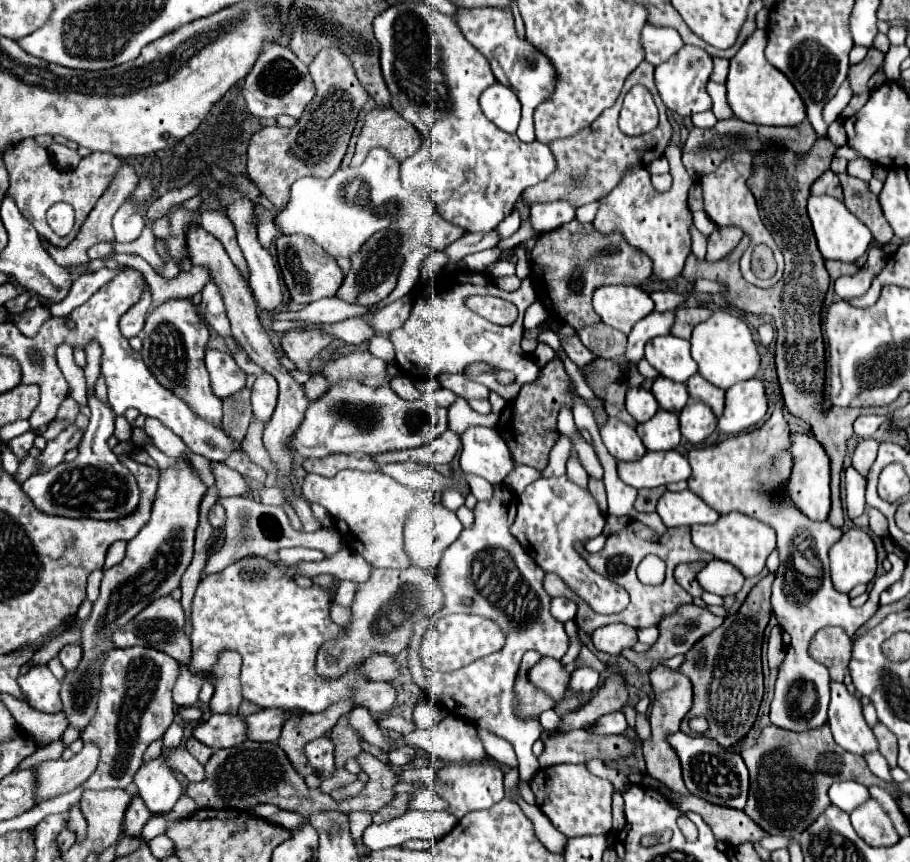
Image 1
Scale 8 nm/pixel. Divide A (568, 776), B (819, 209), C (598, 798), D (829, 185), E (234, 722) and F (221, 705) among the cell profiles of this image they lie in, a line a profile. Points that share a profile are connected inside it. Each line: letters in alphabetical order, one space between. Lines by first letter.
A C
B
D
E
F

